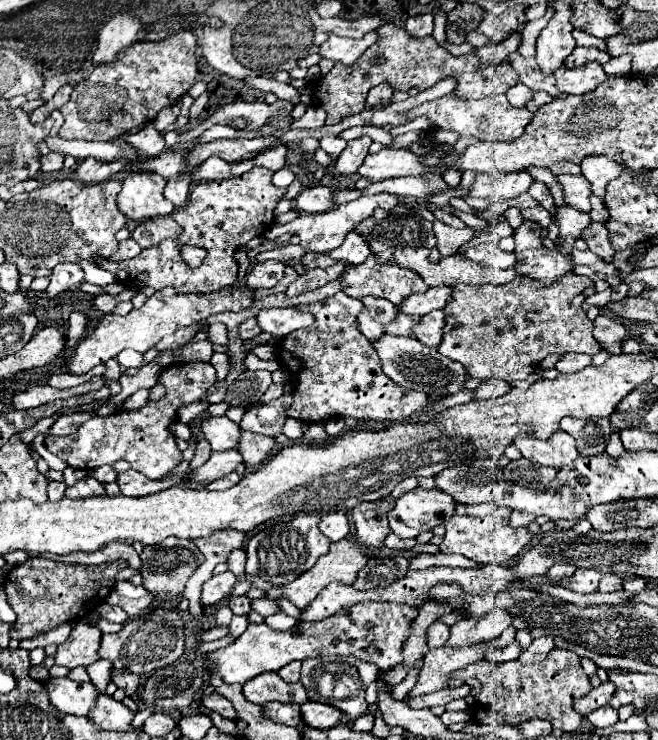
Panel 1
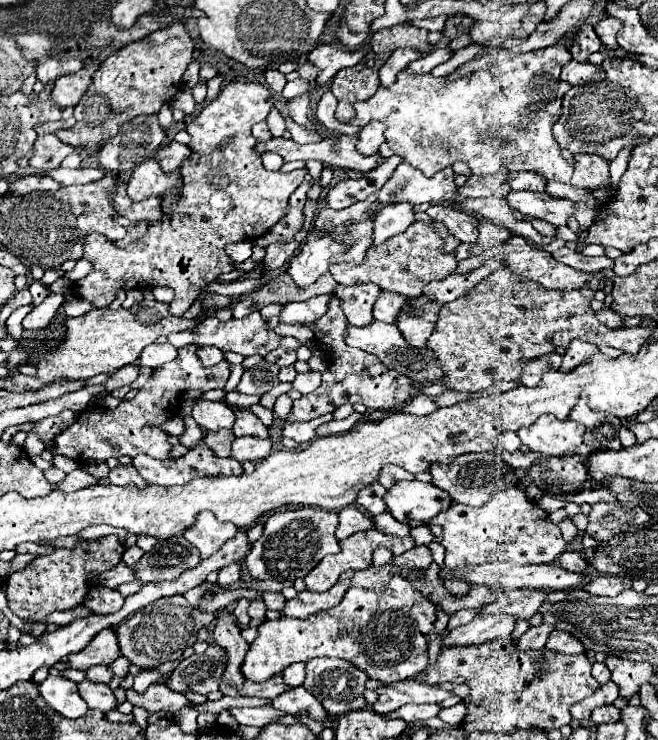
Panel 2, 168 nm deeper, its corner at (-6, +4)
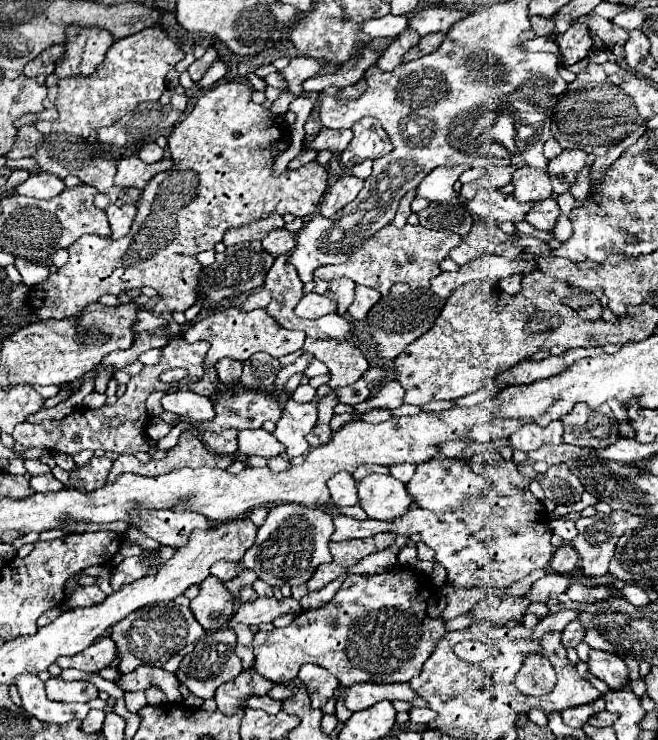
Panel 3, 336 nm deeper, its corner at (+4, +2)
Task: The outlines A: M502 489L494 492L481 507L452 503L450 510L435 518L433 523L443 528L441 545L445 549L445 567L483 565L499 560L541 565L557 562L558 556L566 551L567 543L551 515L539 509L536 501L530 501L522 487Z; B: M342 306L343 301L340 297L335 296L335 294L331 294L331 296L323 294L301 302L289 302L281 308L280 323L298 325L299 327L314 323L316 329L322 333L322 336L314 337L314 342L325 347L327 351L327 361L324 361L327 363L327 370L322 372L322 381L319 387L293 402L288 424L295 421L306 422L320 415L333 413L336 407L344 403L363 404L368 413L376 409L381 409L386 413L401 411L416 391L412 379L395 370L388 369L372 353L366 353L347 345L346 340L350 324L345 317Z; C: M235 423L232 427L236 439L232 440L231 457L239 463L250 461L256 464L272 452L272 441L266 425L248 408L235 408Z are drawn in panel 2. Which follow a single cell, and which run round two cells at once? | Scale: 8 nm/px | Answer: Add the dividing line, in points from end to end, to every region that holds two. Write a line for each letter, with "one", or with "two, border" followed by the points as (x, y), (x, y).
A: one
B: two, border (330, 296), (327, 302), (327, 310), (314, 322)
C: two, border (236, 438), (248, 434), (252, 437), (268, 438)

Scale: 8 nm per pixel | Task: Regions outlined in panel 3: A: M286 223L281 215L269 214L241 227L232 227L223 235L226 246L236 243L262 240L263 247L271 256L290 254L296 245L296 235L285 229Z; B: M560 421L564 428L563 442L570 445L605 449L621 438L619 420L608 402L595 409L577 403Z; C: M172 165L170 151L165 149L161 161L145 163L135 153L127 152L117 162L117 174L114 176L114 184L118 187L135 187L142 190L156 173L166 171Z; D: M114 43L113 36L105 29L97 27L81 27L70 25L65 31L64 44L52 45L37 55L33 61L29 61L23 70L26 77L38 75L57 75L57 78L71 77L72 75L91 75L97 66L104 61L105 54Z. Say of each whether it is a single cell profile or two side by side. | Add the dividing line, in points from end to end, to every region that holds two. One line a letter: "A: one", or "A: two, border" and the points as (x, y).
A: two, border (283, 227), (271, 229), (262, 240)
B: one
C: one
D: two, border (63, 44), (64, 52), (55, 63), (54, 73)

